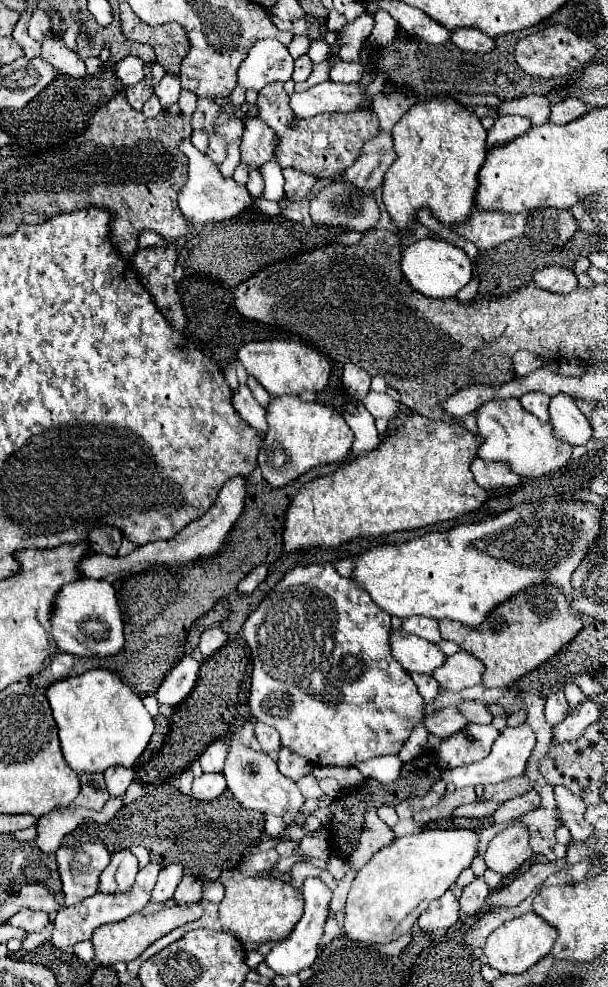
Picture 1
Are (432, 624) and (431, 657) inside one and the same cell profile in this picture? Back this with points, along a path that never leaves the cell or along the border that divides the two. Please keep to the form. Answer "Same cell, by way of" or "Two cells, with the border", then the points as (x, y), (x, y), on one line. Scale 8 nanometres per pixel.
Two cells, with the border (401, 628), (412, 635), (426, 639), (430, 643), (438, 644)

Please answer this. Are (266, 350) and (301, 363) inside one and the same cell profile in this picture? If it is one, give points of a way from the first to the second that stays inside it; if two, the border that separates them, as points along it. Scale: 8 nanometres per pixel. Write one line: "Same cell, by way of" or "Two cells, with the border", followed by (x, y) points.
Same cell, by way of (301, 354)

